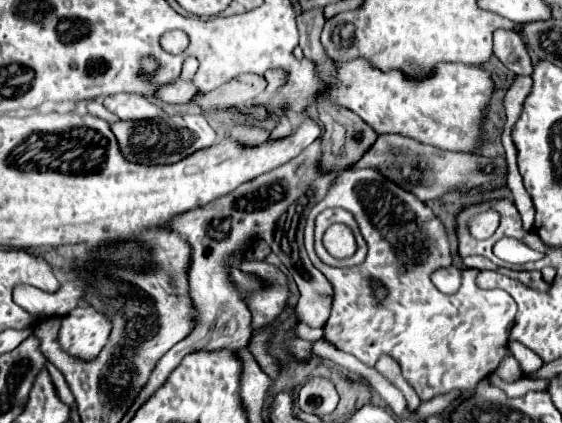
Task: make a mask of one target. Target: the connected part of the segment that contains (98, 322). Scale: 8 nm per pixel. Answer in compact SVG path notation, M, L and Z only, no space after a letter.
M76 306L62 318L58 342L64 352L78 360L94 360L108 344L112 322L104 312Z

